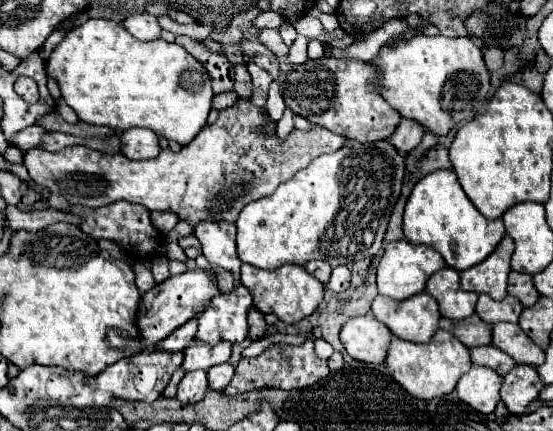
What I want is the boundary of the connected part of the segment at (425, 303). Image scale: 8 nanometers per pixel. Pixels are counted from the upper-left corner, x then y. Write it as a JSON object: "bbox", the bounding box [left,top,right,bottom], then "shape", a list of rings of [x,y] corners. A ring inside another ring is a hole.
{"bbox":[372,292,440,344],"shape":[[[420,292],[400,302],[376,296],[372,302],[372,314],[386,324],[396,338],[420,344],[430,342],[440,320],[438,302],[428,292]]]}

